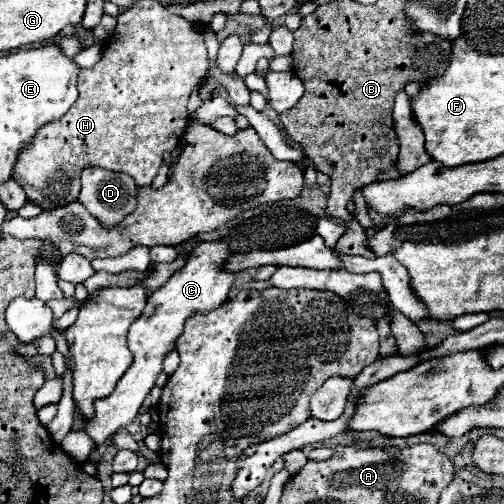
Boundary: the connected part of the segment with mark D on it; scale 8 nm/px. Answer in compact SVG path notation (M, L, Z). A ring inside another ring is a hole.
M88 167L82 171L80 181L82 181L82 191L78 195L78 201L108 229L120 223L126 215L130 215L136 209L138 187L130 175L106 171L100 167Z

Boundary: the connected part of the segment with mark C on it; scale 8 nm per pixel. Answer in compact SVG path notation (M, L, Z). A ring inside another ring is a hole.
M202 241L188 253L186 265L178 269L158 291L154 291L148 297L142 315L130 325L128 331L128 349L134 355L130 371L118 381L112 395L94 401L96 415L84 423L84 433L96 445L104 443L120 427L130 425L132 419L138 415L144 397L156 385L156 377L162 371L162 359L166 351L174 349L174 341L184 327L184 319L196 311L206 313L210 309L216 309L220 303L228 299L230 287L238 273L228 271L226 263L234 255L236 253L230 251L230 247L224 241Z

